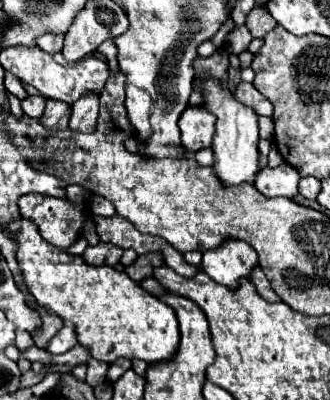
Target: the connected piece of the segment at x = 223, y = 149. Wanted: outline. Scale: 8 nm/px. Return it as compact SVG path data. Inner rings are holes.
M207 79L207 81L197 81L197 85L201 87L203 95L205 95L205 107L217 117L217 133L213 139L213 153L215 153L215 165L213 171L217 173L217 177L225 183L237 185L243 181L253 183L253 177L257 175L259 167L257 167L257 141L259 141L259 127L257 127L257 115L253 113L253 109L249 109L247 105L241 105L235 97L231 97L229 91L221 89L217 79Z

